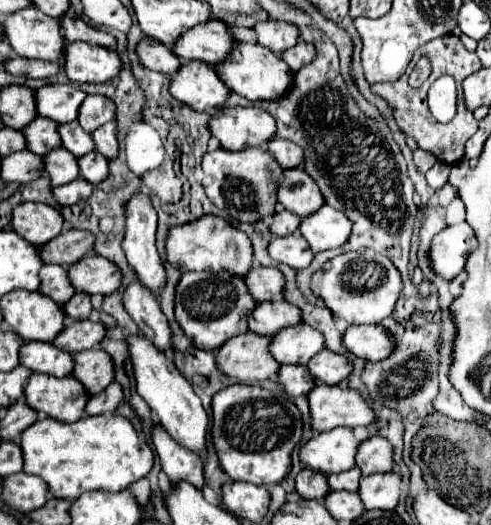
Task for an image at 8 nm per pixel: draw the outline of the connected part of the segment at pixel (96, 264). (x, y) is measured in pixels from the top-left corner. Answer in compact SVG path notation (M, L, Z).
M88 254L80 258L80 262L72 264L68 268L68 278L76 292L102 296L118 290L122 280L120 270L114 266L114 262L108 262L106 258L100 258L96 254Z

